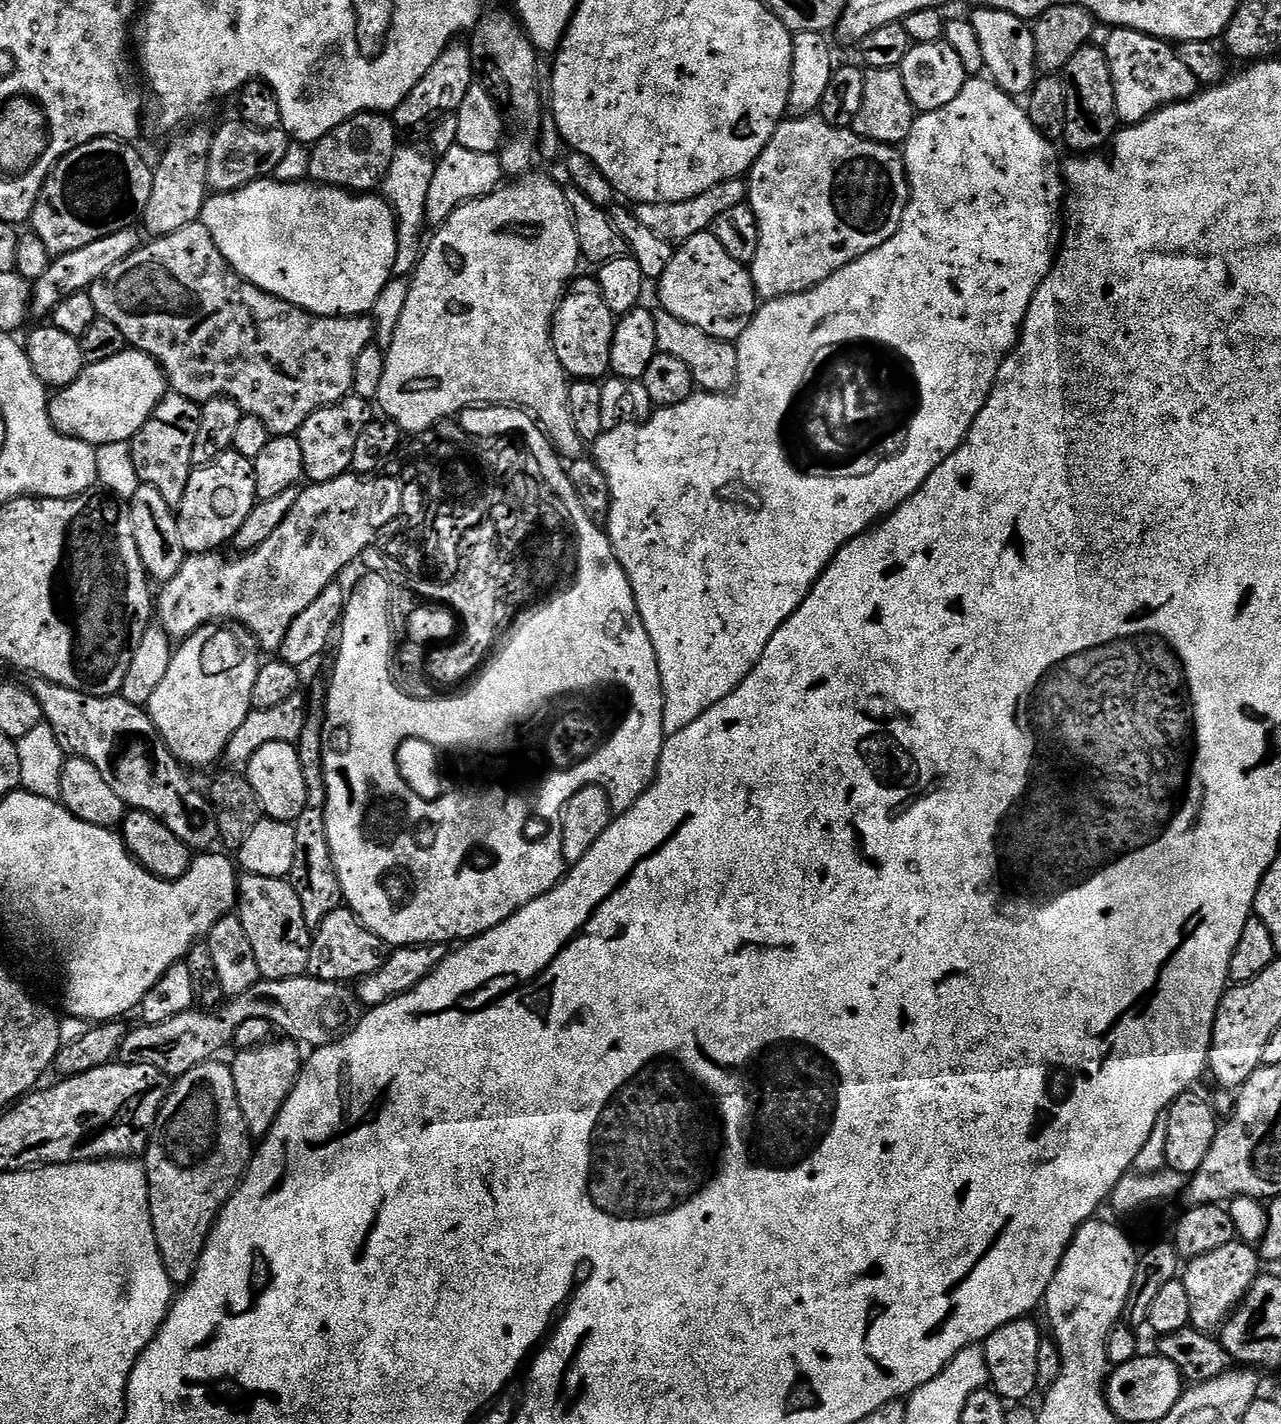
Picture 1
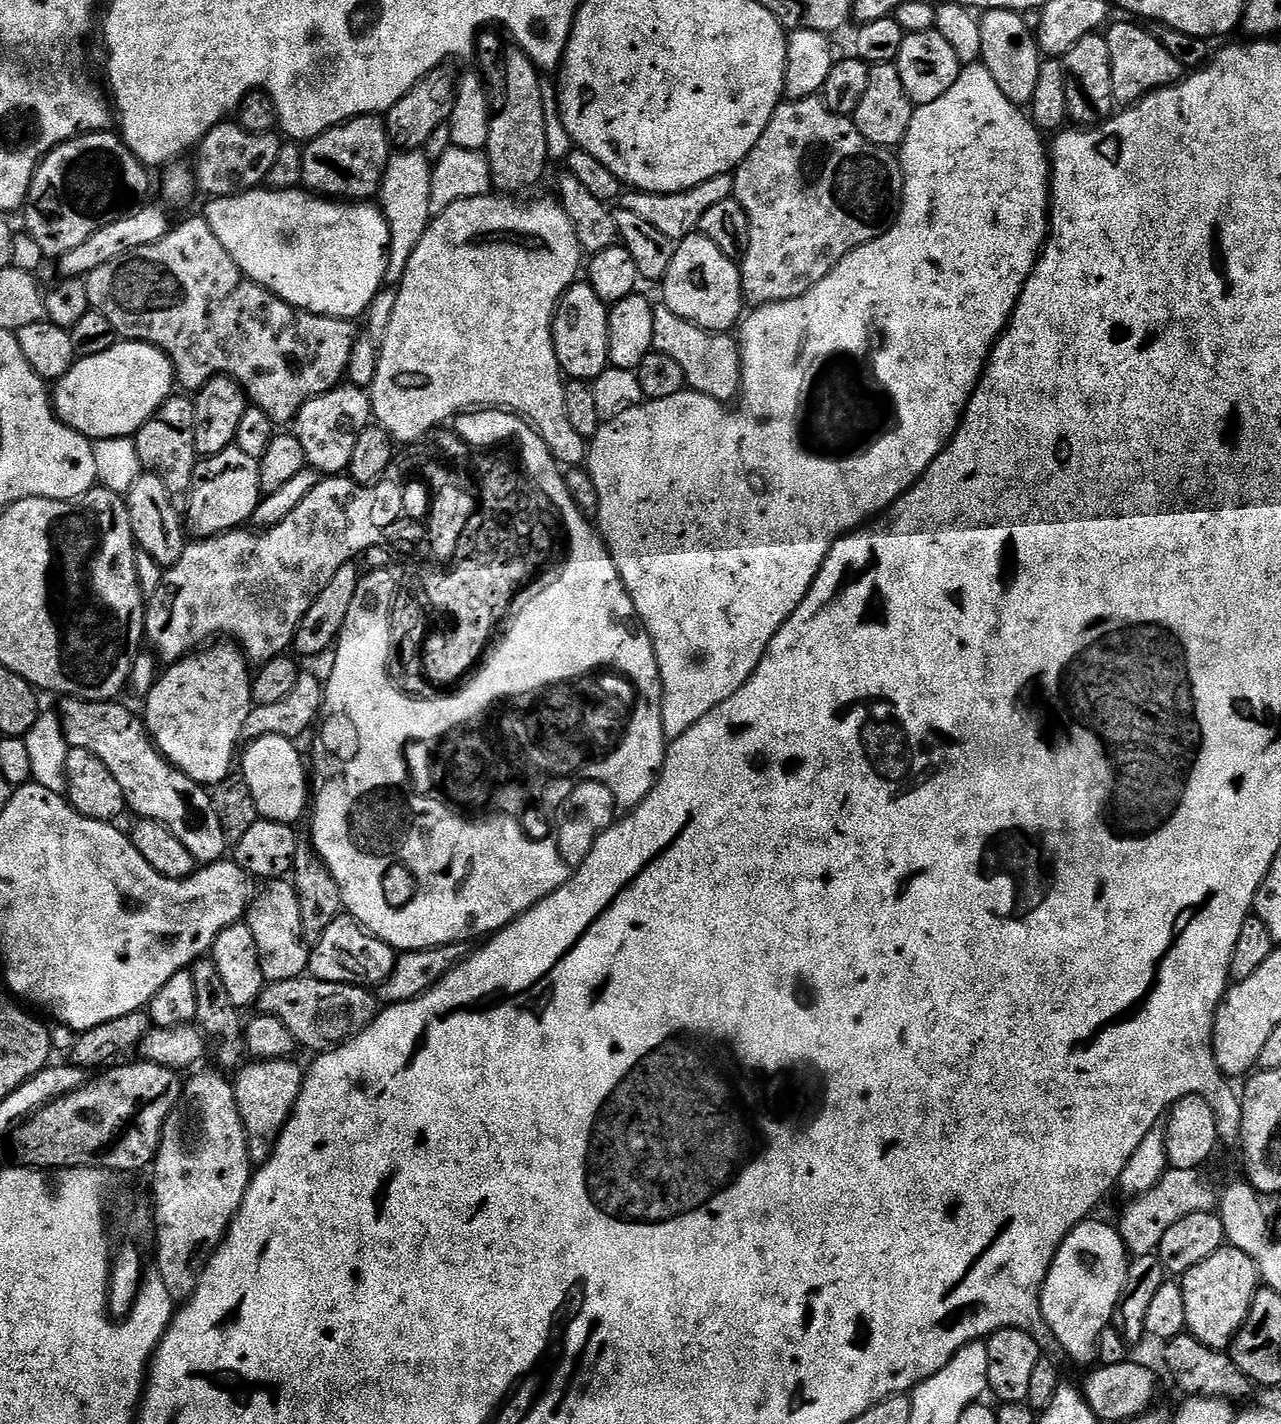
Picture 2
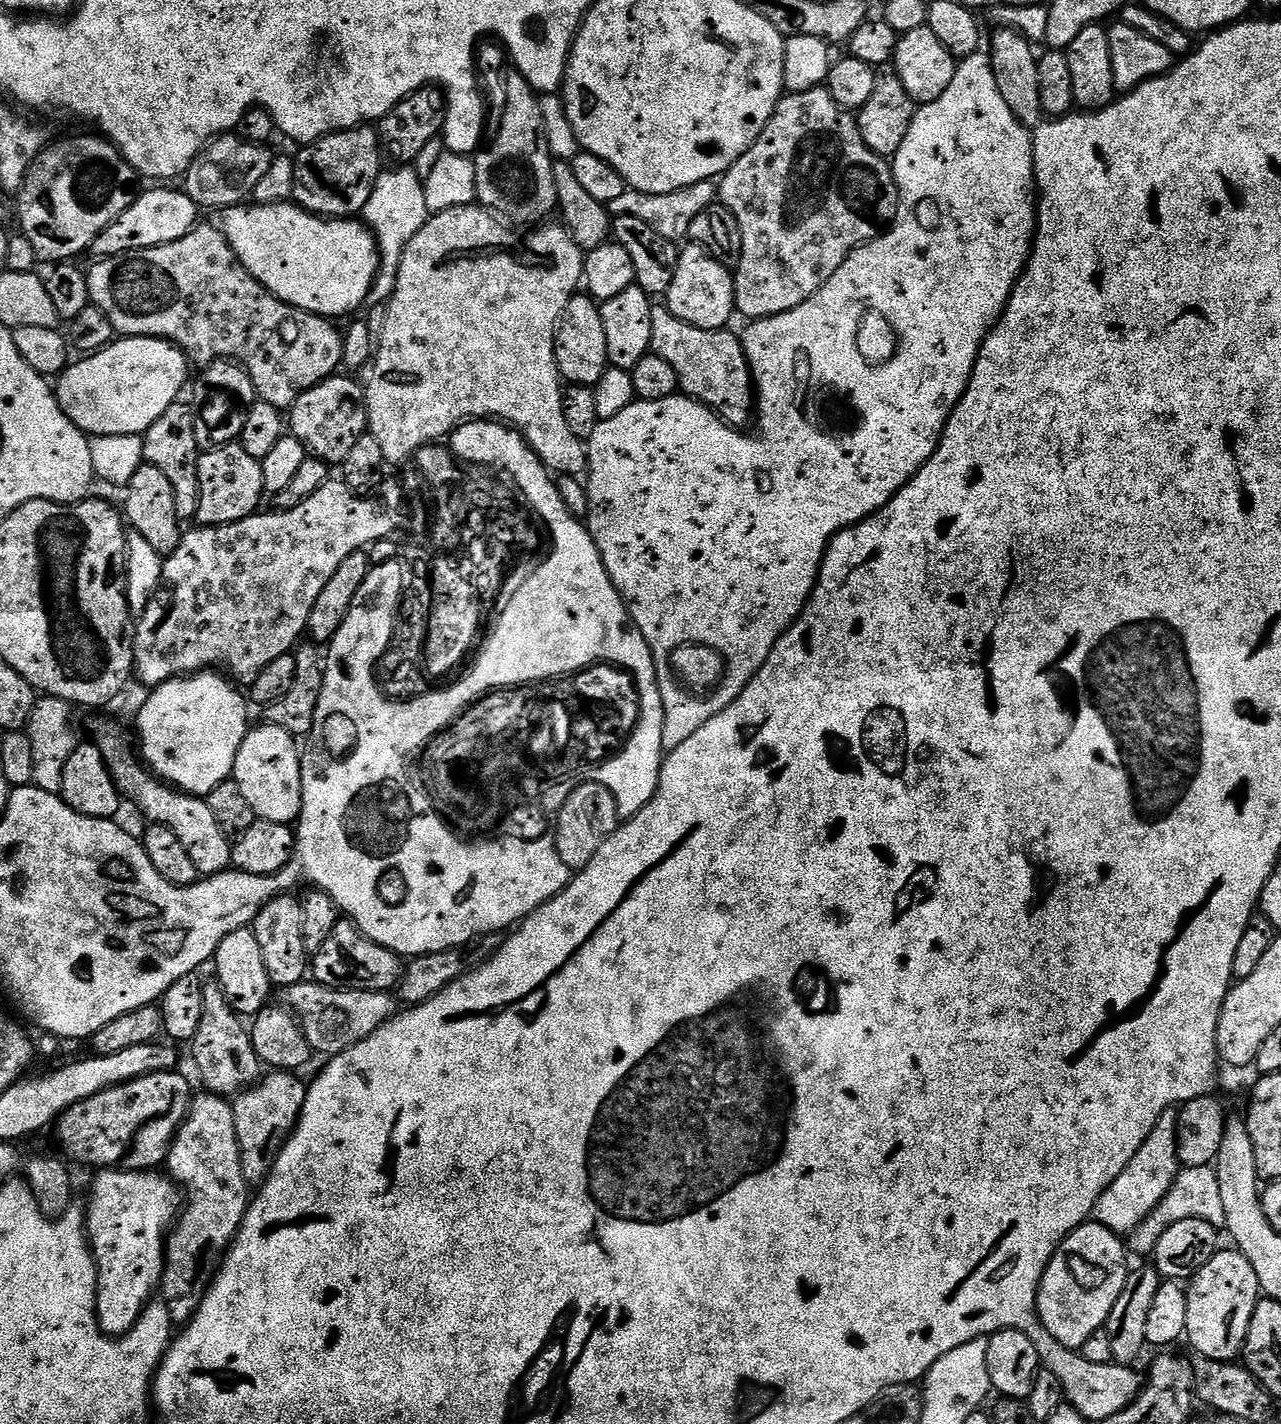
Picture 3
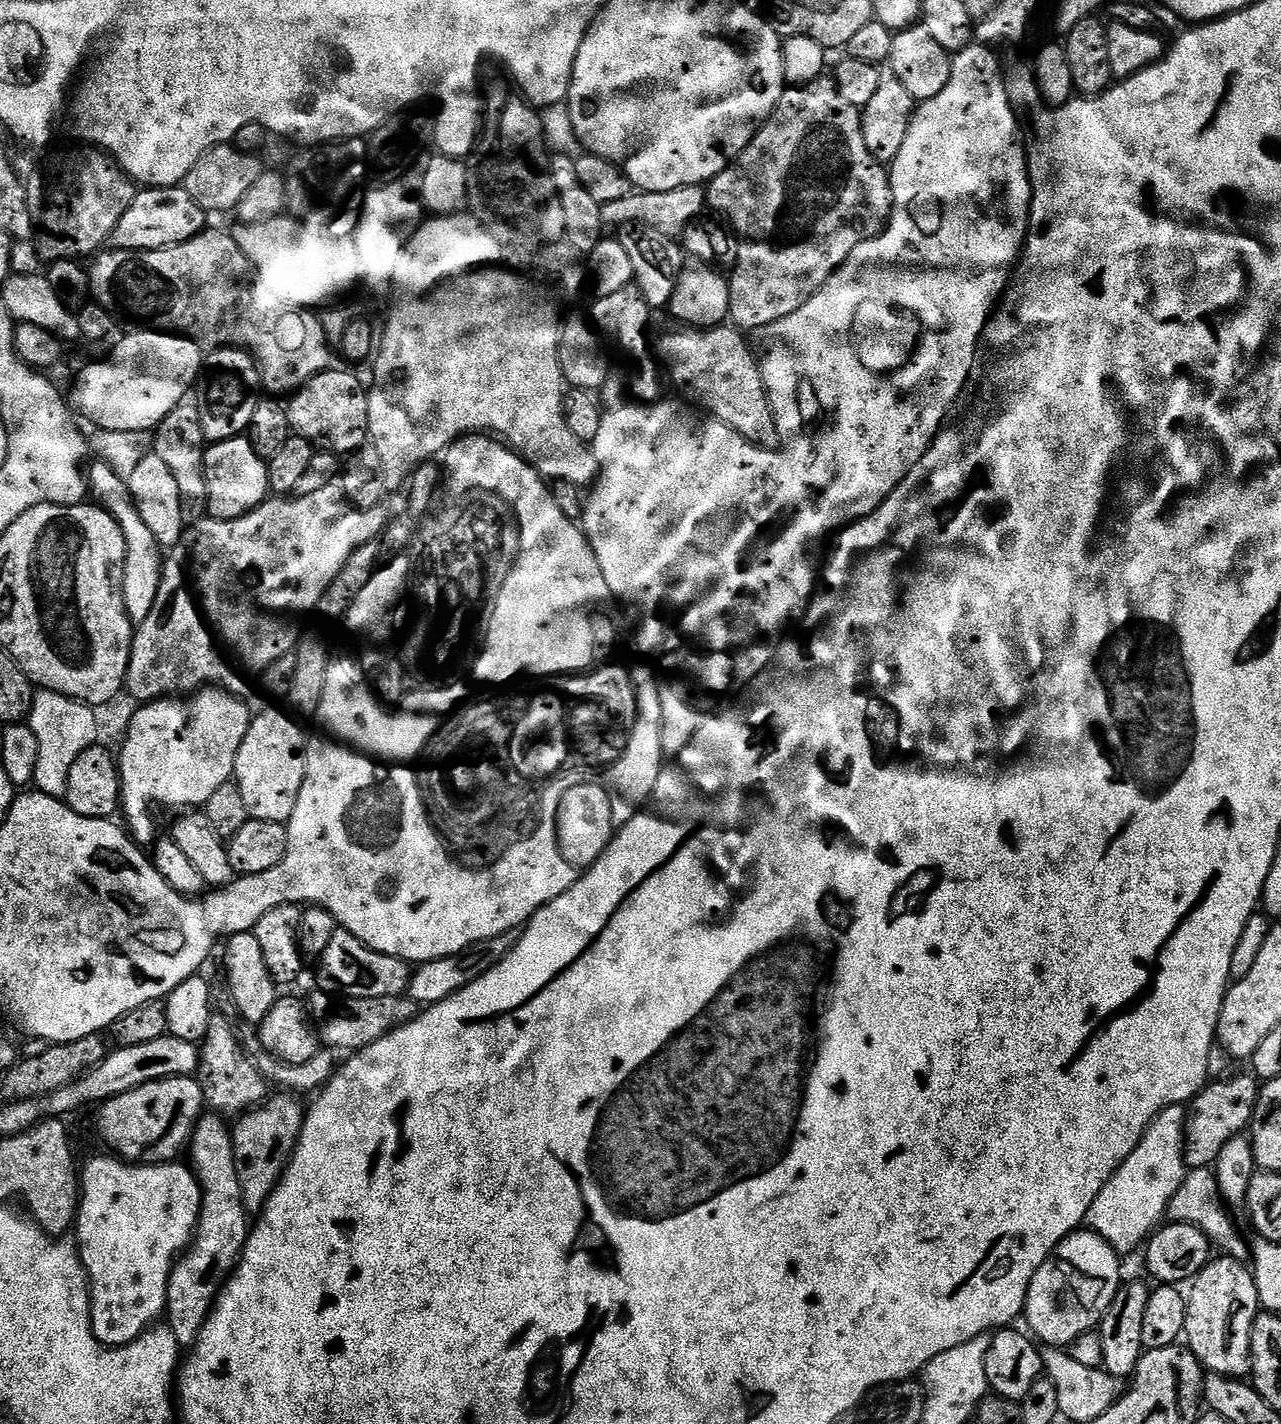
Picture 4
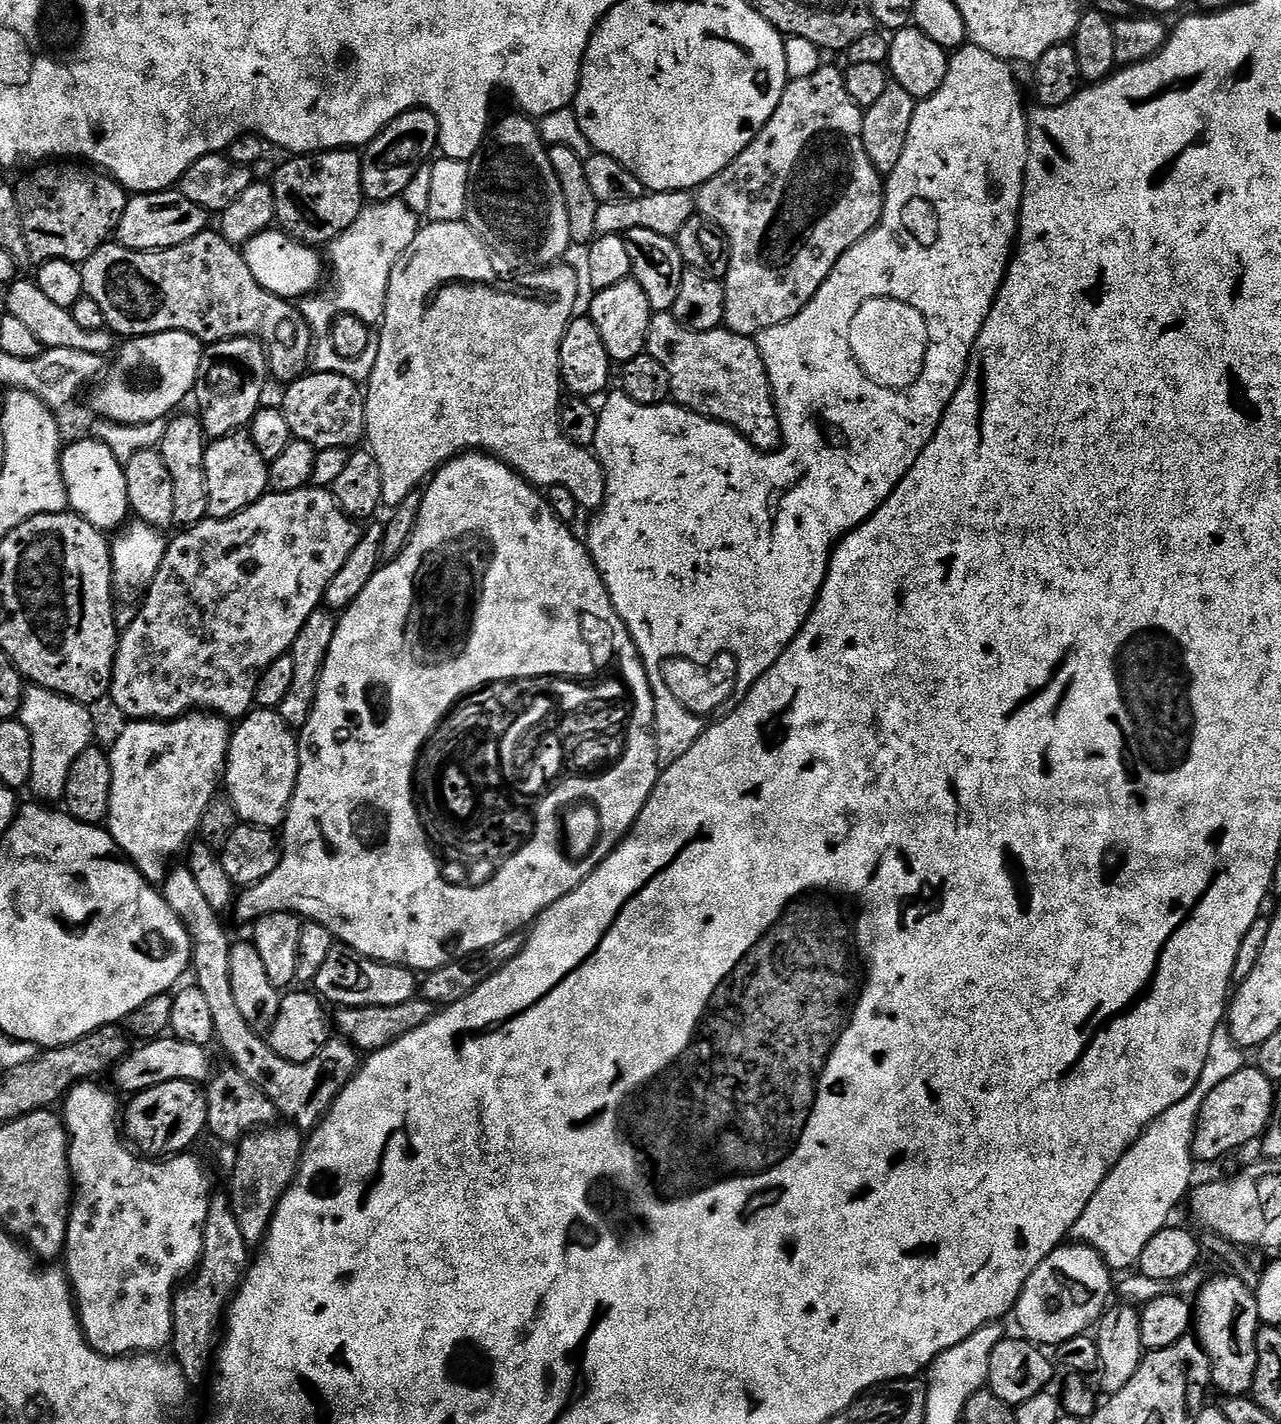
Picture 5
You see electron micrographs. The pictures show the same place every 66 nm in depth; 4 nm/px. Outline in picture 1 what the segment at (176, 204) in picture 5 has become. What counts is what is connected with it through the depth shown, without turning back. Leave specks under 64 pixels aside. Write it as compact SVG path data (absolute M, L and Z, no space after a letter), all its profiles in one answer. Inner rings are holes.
M132 226L120 228L116 232L106 234L101 240L86 242L86 246L78 246L78 250L70 250L66 254L55 257L46 270L46 274L42 274L42 278L38 278L31 285L31 315L33 317L51 317L53 310L64 296L91 289L94 281L101 280L106 274L106 270L110 270L110 266L118 266L118 262L122 262L122 258L134 254L134 250L140 247L142 236L139 231L136 233L136 230Z

